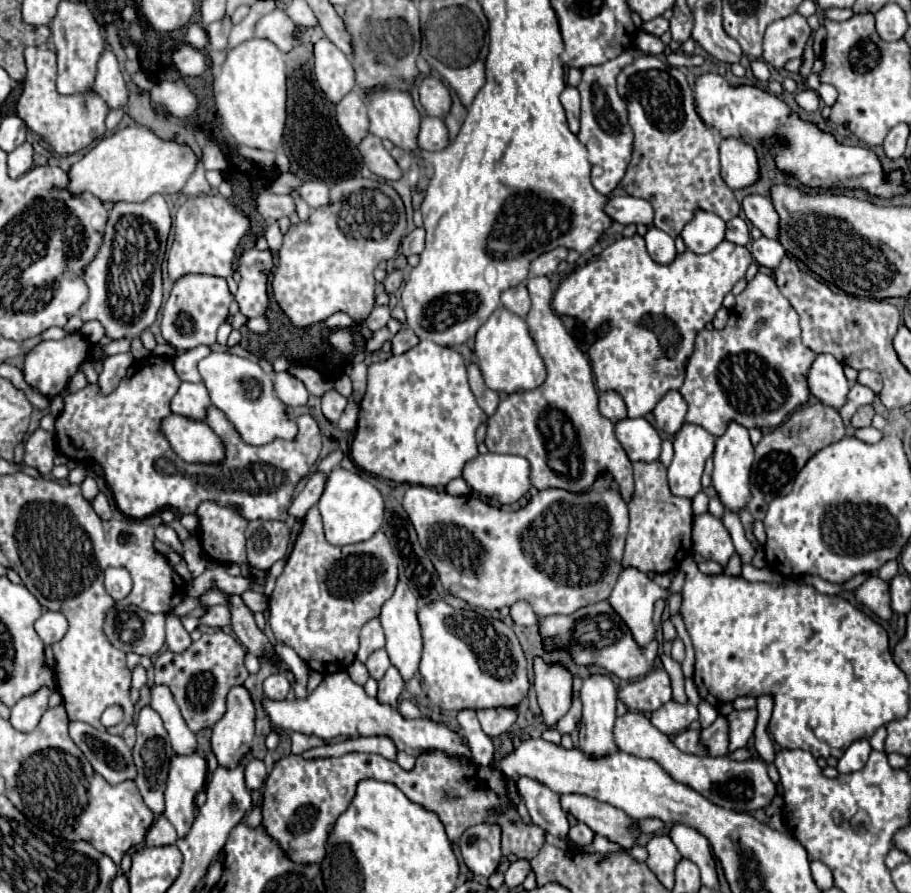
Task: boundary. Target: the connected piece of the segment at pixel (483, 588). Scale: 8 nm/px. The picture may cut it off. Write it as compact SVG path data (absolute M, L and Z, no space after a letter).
M609 473L599 475L593 485L581 493L557 487L543 489L527 507L511 513L491 507L473 495L453 497L445 491L423 485L411 485L407 489L403 507L419 535L421 547L435 565L443 587L473 607L497 611L523 599L531 603L537 617L571 615L581 607L605 601L621 573L629 515L627 503L619 493L619 485Z

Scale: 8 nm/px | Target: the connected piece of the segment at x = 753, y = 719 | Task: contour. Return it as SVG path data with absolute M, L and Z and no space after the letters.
M753 707L745 711L733 711L727 715L727 719L729 719L729 751L745 747L757 725L757 709Z

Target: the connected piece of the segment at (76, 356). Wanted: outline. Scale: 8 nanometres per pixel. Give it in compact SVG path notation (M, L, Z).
M73 333L61 341L41 341L25 355L25 365L23 365L25 381L45 397L63 395L67 381L77 373L79 363L85 359L85 353L87 353L87 341L79 333Z

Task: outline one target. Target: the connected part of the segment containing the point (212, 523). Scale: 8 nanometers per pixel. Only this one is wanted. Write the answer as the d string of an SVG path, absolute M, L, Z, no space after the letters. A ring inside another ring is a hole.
M205 501L197 507L201 517L201 547L209 559L219 563L245 563L245 527L247 521L229 507Z

